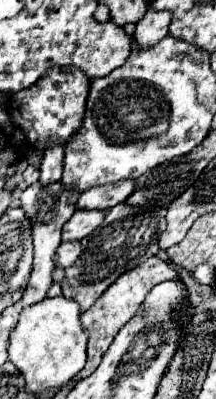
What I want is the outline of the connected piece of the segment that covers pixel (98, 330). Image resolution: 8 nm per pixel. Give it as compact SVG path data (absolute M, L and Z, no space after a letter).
M152 256L148 258L146 262L142 262L140 266L124 272L96 302L90 310L86 310L82 316L80 316L80 322L82 322L82 328L84 332L88 334L88 360L86 360L86 366L82 368L82 372L76 376L78 380L90 376L98 364L100 364L100 358L102 354L106 352L106 348L110 346L110 342L114 340L114 334L118 334L118 330L134 316L134 312L140 310L140 304L142 300L146 298L148 290L158 284L158 282L164 282L164 280L170 280L170 278L176 278L178 274L158 256Z

